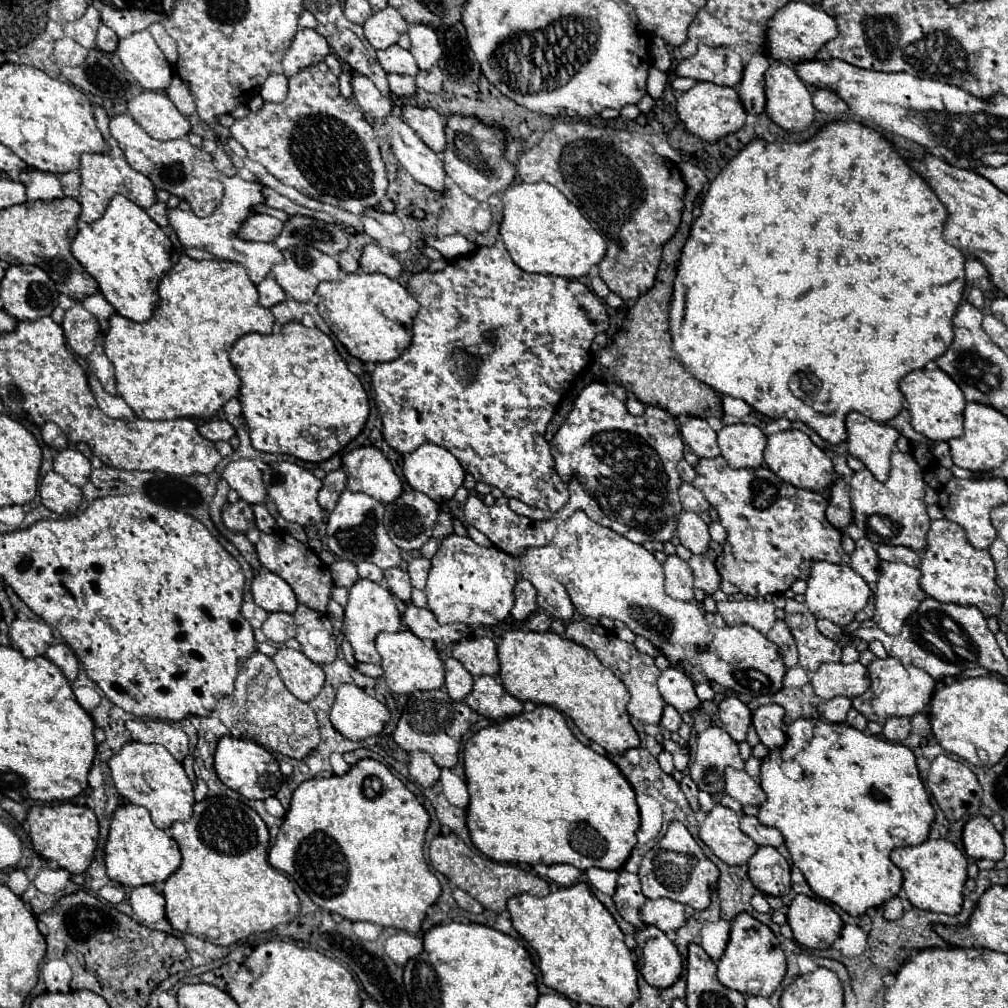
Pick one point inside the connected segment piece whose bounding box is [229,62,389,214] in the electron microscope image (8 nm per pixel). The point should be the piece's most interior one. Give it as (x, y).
(296, 140)

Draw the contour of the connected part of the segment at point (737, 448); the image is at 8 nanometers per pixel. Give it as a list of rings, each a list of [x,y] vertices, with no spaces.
[[[725,424],[719,432],[719,448],[725,460],[735,468],[755,468],[763,464],[767,436],[755,424]]]

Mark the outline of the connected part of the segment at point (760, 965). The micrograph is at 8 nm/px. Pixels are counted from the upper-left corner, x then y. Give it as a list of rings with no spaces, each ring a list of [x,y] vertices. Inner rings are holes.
[[[741,912],[733,918],[733,928],[729,934],[729,946],[717,962],[719,972],[717,978],[723,986],[739,990],[741,994],[753,994],[753,996],[771,996],[777,986],[781,984],[787,964],[785,964],[785,954],[779,948],[779,942],[773,934],[773,930],[761,922],[757,922],[753,916]]]

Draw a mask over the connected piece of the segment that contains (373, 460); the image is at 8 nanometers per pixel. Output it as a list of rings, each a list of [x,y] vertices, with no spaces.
[[[373,445],[361,446],[351,450],[342,456],[342,468],[349,476],[349,490],[353,492],[365,492],[381,502],[395,502],[399,494],[403,492],[403,482],[395,474],[393,464],[385,458],[385,454]]]

